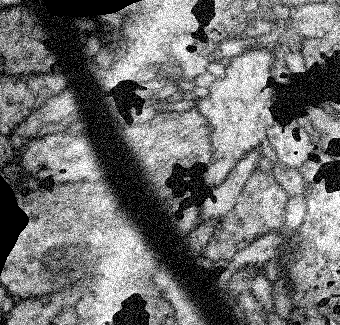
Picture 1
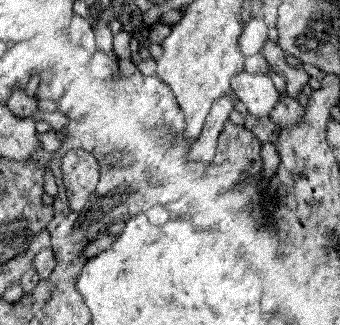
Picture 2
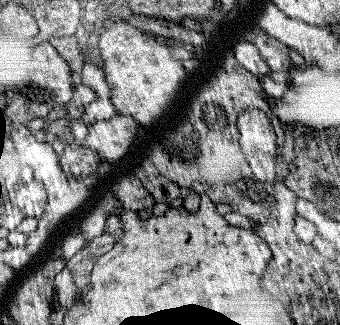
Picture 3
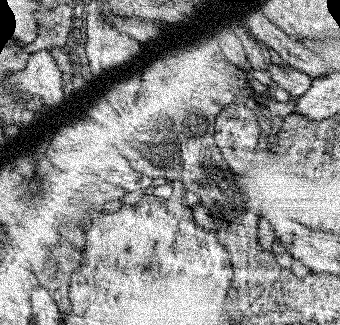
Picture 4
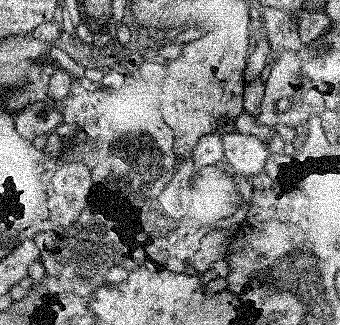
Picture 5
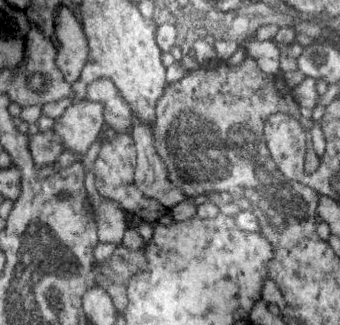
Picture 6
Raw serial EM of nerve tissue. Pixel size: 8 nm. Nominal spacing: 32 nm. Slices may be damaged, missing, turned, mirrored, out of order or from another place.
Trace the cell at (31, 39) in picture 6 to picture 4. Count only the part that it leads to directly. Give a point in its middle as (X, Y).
(32, 92)

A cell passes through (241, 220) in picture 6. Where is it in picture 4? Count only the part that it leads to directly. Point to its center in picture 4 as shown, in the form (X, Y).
(202, 215)

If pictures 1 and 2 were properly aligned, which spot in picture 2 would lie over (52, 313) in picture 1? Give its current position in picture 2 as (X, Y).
(0, 286)

